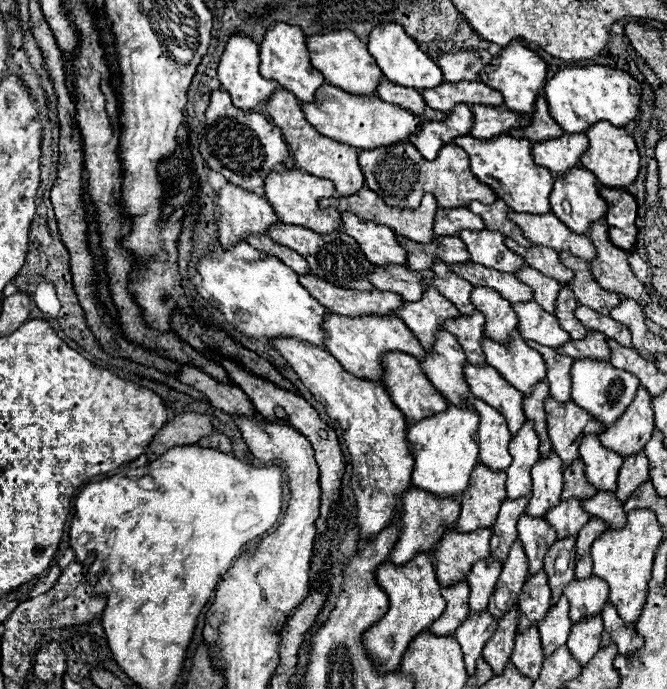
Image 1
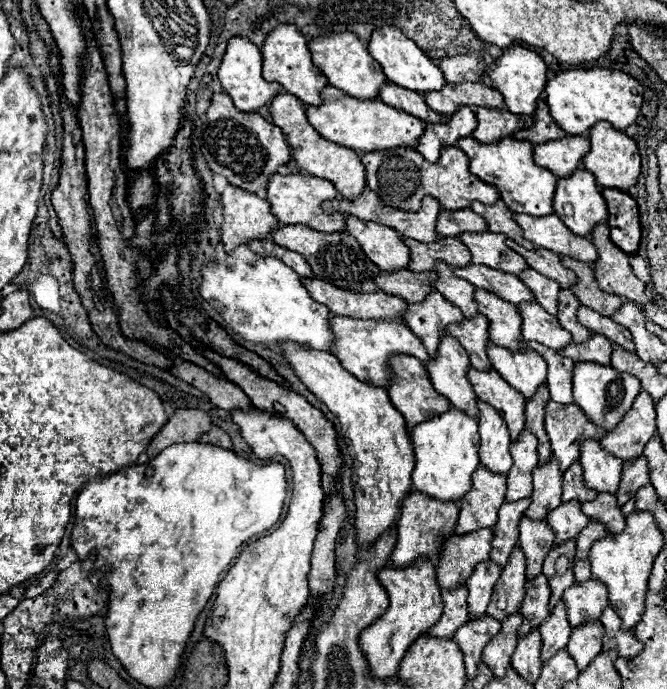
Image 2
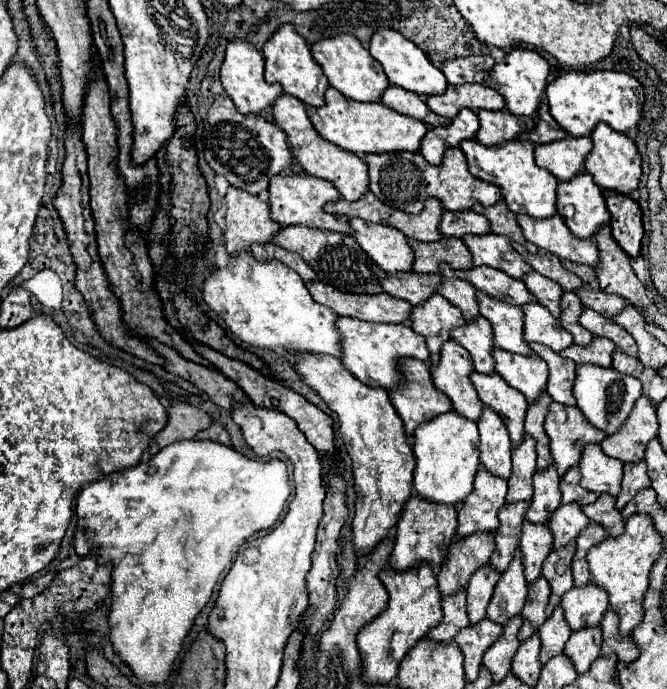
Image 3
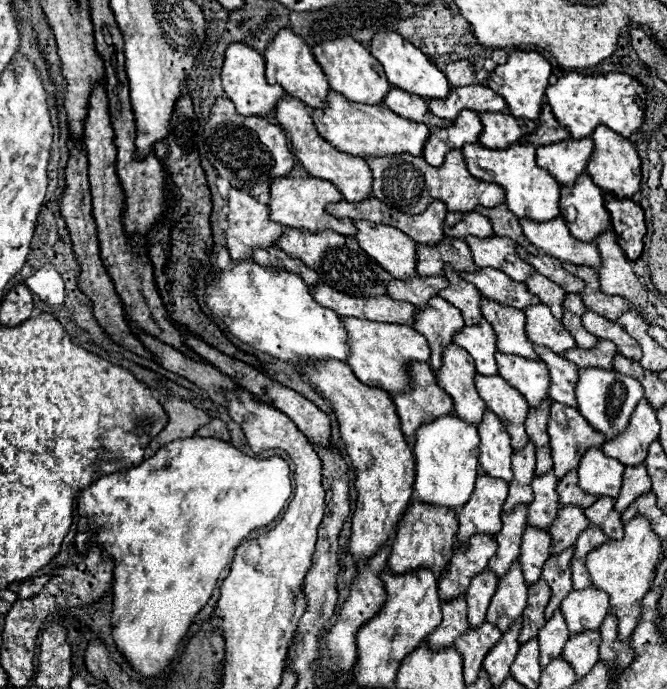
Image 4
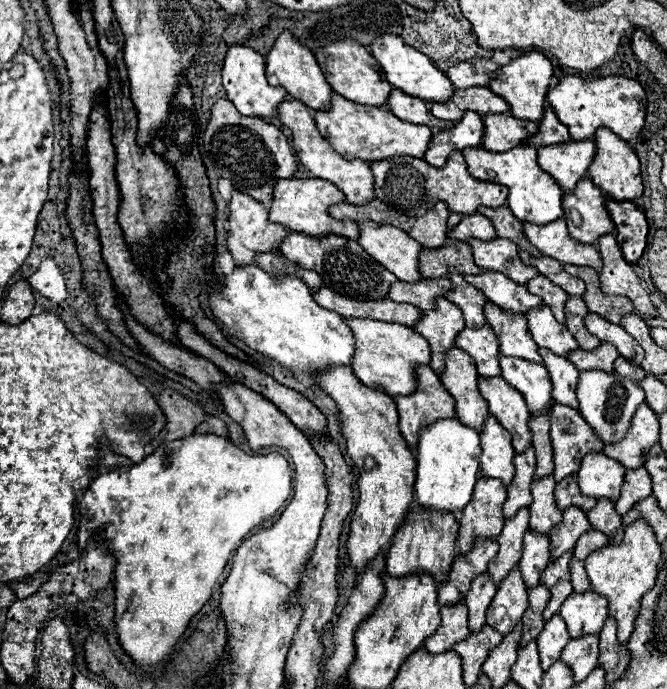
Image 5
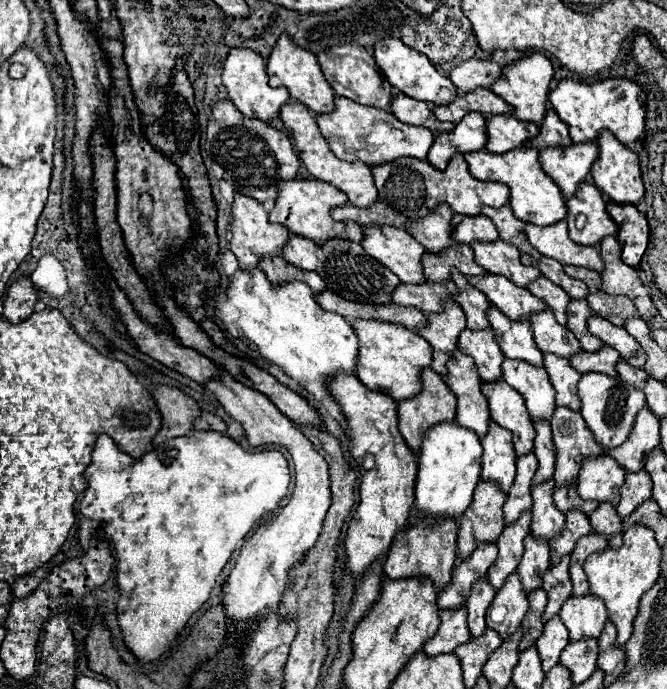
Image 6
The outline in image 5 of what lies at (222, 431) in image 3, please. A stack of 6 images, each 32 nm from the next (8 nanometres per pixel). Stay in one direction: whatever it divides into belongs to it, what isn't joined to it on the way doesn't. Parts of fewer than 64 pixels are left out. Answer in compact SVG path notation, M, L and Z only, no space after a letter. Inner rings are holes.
M206 414L206 424L200 424L200 426L196 428L196 432L202 432L202 434L218 434L218 436L228 438L226 424L224 424L220 418L210 416L210 414Z

